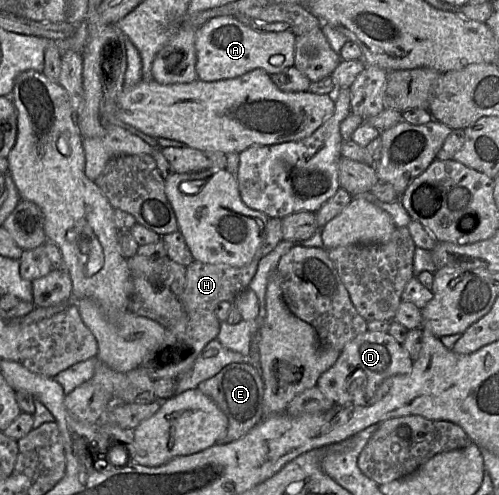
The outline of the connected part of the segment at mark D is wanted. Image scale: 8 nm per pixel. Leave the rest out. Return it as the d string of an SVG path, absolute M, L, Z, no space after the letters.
M366 331L345 345L333 366L319 377L316 386L334 404L365 406L385 379L409 374L412 364L413 361L403 345L388 332Z

